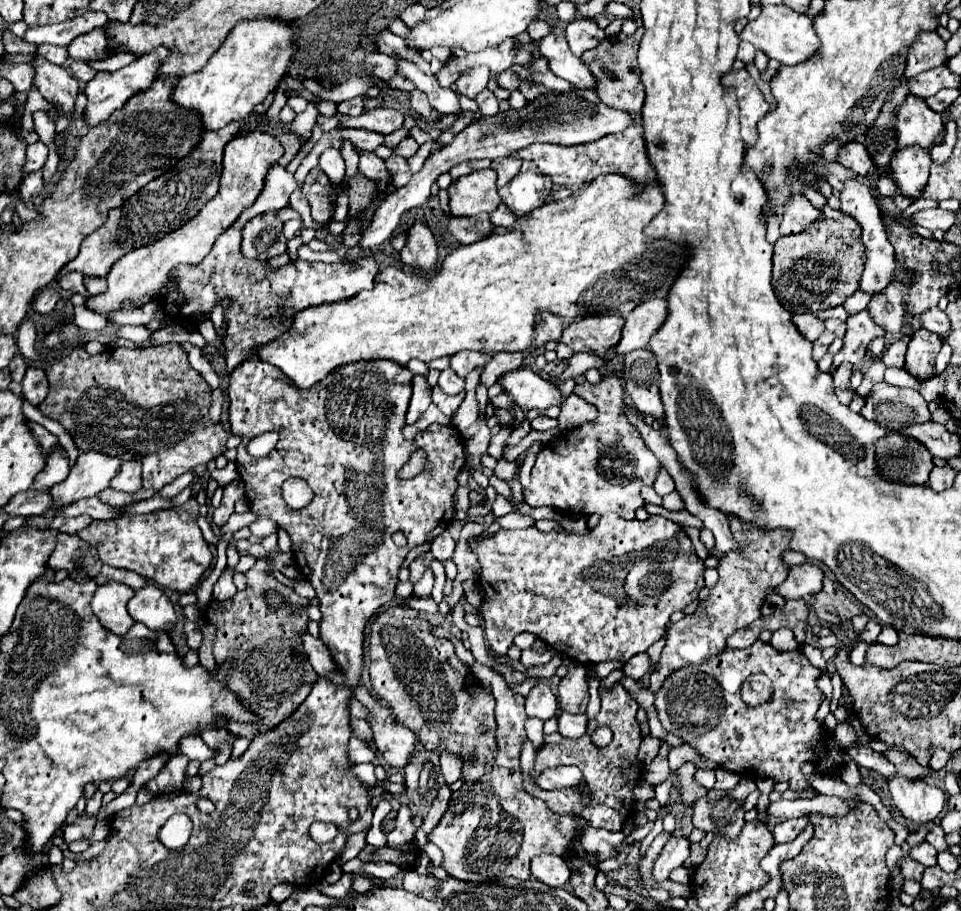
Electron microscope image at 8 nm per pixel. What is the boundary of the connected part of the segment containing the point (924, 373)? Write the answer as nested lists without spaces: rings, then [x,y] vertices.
[[[919,329],[913,333],[909,349],[907,349],[907,359],[905,359],[905,369],[919,381],[927,381],[935,377],[935,355],[939,353],[943,345],[943,339],[931,331]]]

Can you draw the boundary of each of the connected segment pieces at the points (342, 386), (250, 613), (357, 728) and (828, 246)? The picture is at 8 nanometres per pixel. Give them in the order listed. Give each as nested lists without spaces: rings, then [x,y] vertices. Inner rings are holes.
[[[251,355],[249,359],[245,359],[241,365],[237,365],[231,373],[229,373],[229,387],[227,387],[227,395],[229,395],[229,425],[231,425],[231,435],[239,435],[241,437],[241,445],[237,447],[237,471],[239,471],[239,477],[241,481],[245,483],[245,495],[247,495],[247,501],[249,501],[249,511],[255,513],[257,517],[267,517],[271,521],[275,521],[281,529],[285,529],[291,537],[291,543],[293,543],[293,555],[295,555],[295,561],[301,569],[301,573],[311,581],[315,593],[317,593],[317,599],[319,599],[319,607],[321,607],[321,613],[323,613],[323,619],[321,619],[321,641],[329,647],[329,651],[333,653],[333,659],[335,663],[343,669],[345,677],[349,683],[357,683],[361,679],[361,667],[363,667],[363,629],[365,629],[365,623],[369,621],[369,617],[385,603],[389,603],[395,595],[395,585],[397,585],[397,569],[401,567],[405,555],[409,553],[409,549],[417,547],[417,545],[423,545],[425,541],[431,541],[437,533],[445,531],[451,521],[453,521],[453,493],[457,489],[457,473],[463,469],[465,465],[465,445],[463,445],[463,439],[461,439],[461,433],[457,431],[457,427],[453,425],[447,425],[447,427],[431,427],[425,431],[425,437],[423,439],[413,439],[413,441],[407,441],[403,439],[401,435],[401,429],[405,427],[405,411],[407,411],[407,401],[411,399],[411,379],[413,379],[413,373],[399,365],[399,363],[393,363],[389,359],[373,359],[373,361],[361,361],[361,363],[345,363],[345,367],[337,367],[337,371],[333,371],[333,375],[329,375],[329,379],[323,379],[321,383],[315,383],[311,389],[299,389],[283,371],[279,371],[277,367],[273,367],[271,363],[265,363],[261,359],[257,359],[257,355]],[[265,431],[277,431],[279,435],[279,441],[275,445],[275,449],[267,455],[267,457],[261,457],[261,459],[255,459],[247,453],[247,443],[257,437],[259,433],[265,433]],[[417,449],[423,449],[427,453],[427,461],[425,461],[425,469],[413,477],[413,479],[407,479],[407,481],[401,481],[397,479],[397,471],[409,461],[411,453],[417,451]],[[351,475],[367,475],[367,485],[347,485],[349,483],[349,477]],[[289,477],[299,477],[303,481],[307,481],[307,485],[313,489],[313,499],[307,507],[303,509],[291,509],[287,507],[287,503],[281,499],[281,485],[285,479]],[[395,531],[403,531],[405,537],[407,537],[407,547],[397,547],[391,539],[391,535]]]
[[[263,557],[247,571],[247,589],[235,593],[229,601],[211,601],[205,607],[207,623],[217,629],[213,641],[217,665],[233,659],[233,667],[229,667],[229,687],[237,691],[237,699],[241,699],[249,711],[257,711],[257,715],[261,715],[261,723],[227,723],[229,733],[235,737],[253,739],[257,733],[273,729],[311,693],[319,675],[313,671],[301,643],[301,635],[307,633],[309,617],[305,607],[309,603],[311,601],[305,597],[293,593],[287,595],[287,589],[271,577],[271,565],[267,563],[267,557]],[[265,591],[285,593],[287,605],[281,609],[269,609],[263,599]]]
[[[349,719],[349,725],[351,725],[353,733],[355,733],[359,739],[363,739],[363,741],[371,741],[373,731],[371,731],[371,727],[369,727],[369,723],[367,723],[365,719]]]
[[[849,215],[843,221],[817,219],[799,235],[779,237],[773,253],[773,291],[779,303],[791,311],[817,313],[843,303],[843,297],[851,297],[857,291],[861,271],[865,263],[855,263],[855,259],[865,259],[865,245],[861,243],[861,227]]]

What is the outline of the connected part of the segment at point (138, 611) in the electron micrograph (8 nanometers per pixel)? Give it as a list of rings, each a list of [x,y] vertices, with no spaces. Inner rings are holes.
[[[147,585],[133,595],[127,603],[127,611],[137,623],[143,623],[151,631],[171,631],[177,621],[173,605],[165,593],[153,585]]]

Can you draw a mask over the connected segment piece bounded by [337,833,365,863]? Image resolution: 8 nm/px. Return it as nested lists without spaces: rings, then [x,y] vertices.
[[[365,833],[351,835],[351,837],[347,839],[347,843],[345,843],[345,847],[343,847],[341,855],[337,857],[337,861],[339,861],[339,863],[345,863],[345,861],[349,861],[349,859],[357,857],[357,853],[359,853],[363,847],[365,847]]]

